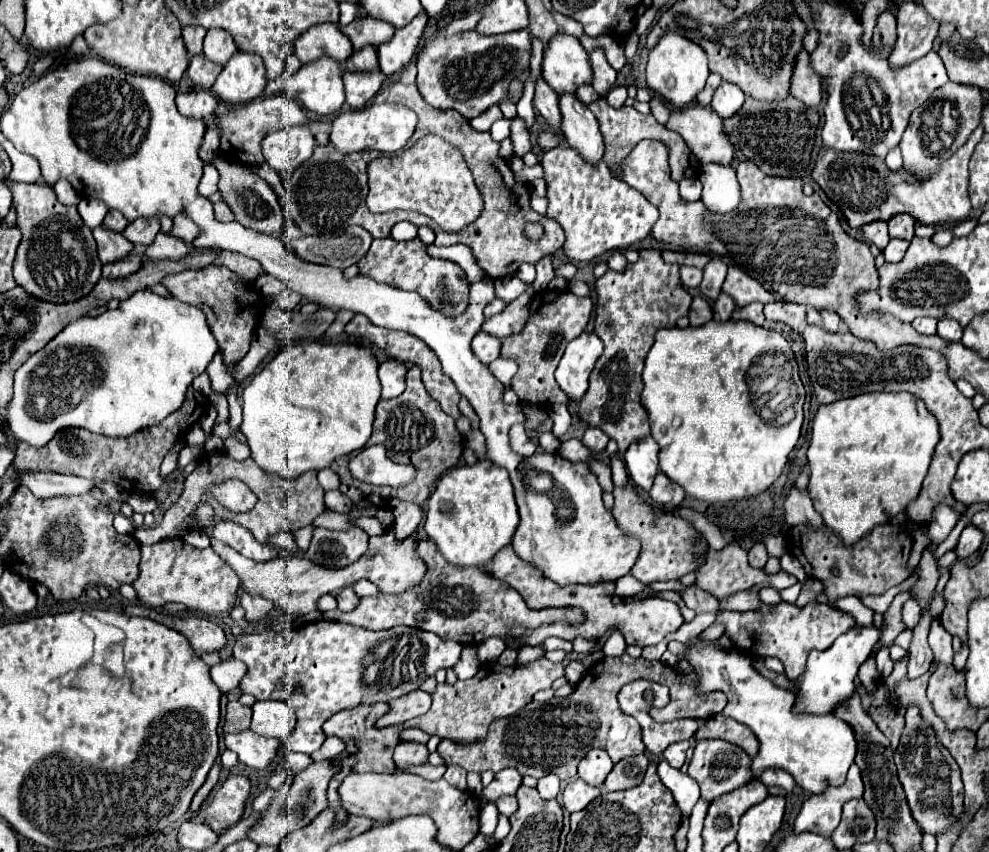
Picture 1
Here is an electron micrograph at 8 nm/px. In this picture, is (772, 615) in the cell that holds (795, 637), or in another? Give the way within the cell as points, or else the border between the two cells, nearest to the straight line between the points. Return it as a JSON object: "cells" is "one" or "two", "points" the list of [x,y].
{"cells":"one","points":[[779,626]]}

